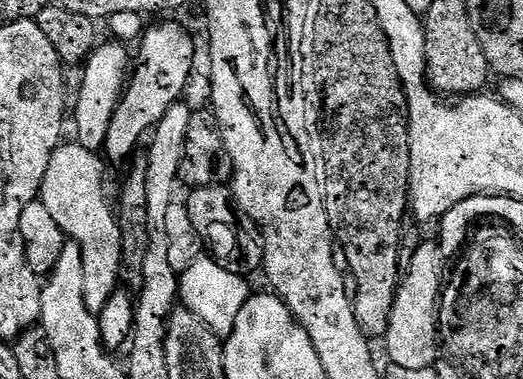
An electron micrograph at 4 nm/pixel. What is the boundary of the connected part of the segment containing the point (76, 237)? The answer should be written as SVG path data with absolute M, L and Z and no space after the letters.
M78 141L70 142L64 142L55 150L49 161L49 169L45 169L41 202L45 205L45 209L49 209L49 214L53 216L53 221L57 221L64 236L81 249L81 257L85 265L85 285L83 286L85 305L89 305L89 313L98 317L105 309L105 305L109 305L109 297L121 283L121 232L118 229L116 208L113 206L112 196L111 199L107 196L107 171L103 168L104 160L102 158L99 160L100 156L96 152L85 149Z

